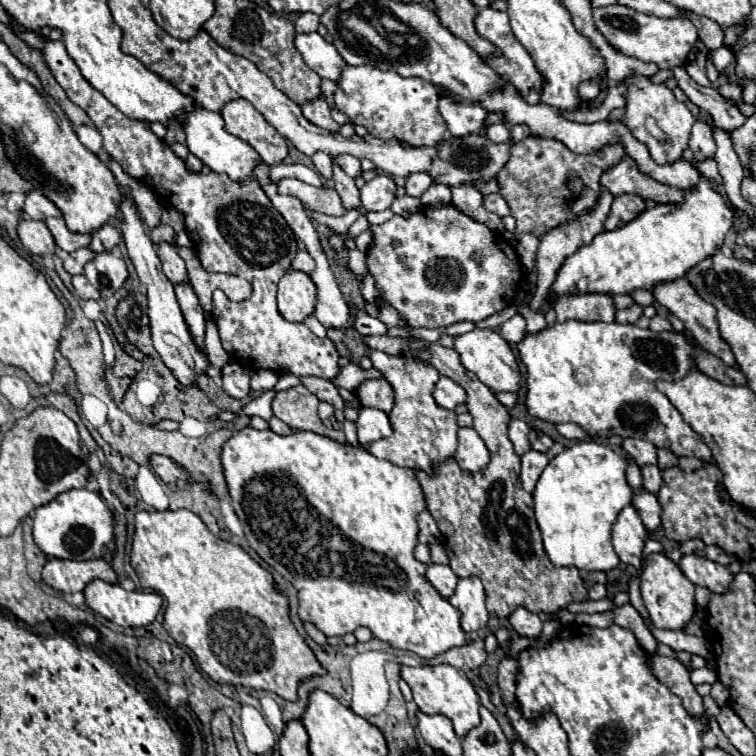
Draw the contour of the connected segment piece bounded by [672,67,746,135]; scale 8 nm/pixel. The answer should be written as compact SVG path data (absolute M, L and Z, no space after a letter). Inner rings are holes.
M674 67L672 77L676 79L676 87L680 87L694 105L708 111L714 119L714 125L724 133L730 135L730 129L738 129L738 125L746 121L746 117L736 107L732 107L716 89L700 87L696 81L692 81L684 67Z

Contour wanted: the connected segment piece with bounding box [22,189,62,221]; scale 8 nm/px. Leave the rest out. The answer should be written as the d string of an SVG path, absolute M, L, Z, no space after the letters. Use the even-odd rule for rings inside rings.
M30 191L26 195L26 203L24 203L24 209L22 209L30 219L46 219L46 217L60 217L62 211L48 199L44 197L40 191Z

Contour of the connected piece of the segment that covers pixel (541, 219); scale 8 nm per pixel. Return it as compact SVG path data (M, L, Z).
M526 137L510 147L510 159L496 175L500 195L508 201L512 217L516 219L516 235L532 233L536 237L574 219L596 203L600 193L600 175L604 169L616 165L624 157L624 145L612 143L596 153L578 155L566 145L544 137Z

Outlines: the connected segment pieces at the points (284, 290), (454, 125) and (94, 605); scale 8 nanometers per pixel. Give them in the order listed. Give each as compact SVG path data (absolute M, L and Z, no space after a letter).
M290 269L278 283L278 311L288 321L304 321L314 311L314 281Z
M440 99L440 113L448 123L448 131L454 137L482 135L486 131L488 111L480 105L460 103L454 99Z
M102 579L88 583L84 595L90 609L122 627L150 625L162 605L158 593L126 591L118 583L106 583Z

